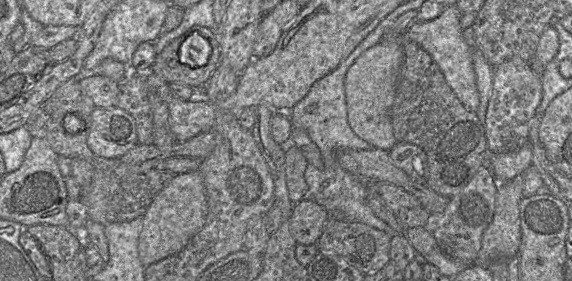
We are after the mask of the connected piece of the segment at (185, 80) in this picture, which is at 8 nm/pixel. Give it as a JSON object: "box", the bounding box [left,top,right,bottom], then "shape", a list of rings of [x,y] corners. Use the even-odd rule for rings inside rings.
{"box":[150,25,220,91],"shape":[[[194,25],[182,35],[172,40],[165,48],[156,55],[154,64],[150,70],[156,73],[168,83],[178,82],[188,85],[197,91],[207,83],[207,80],[216,69],[220,61],[220,46],[217,33],[211,32],[206,27]],[[193,31],[199,31],[211,44],[212,53],[208,62],[201,67],[192,68],[179,60],[179,48],[184,39]]]}

